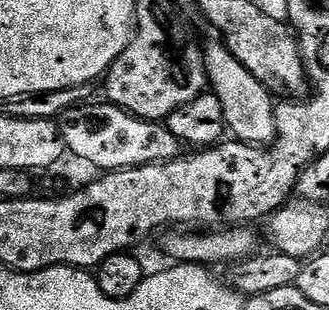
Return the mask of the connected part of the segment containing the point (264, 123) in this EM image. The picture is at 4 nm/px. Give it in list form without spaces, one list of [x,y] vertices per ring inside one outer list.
[[[214,38],[203,48],[203,61],[210,91],[221,102],[225,114],[225,128],[234,139],[256,146],[275,143],[275,105],[273,94],[227,49],[222,39]]]

